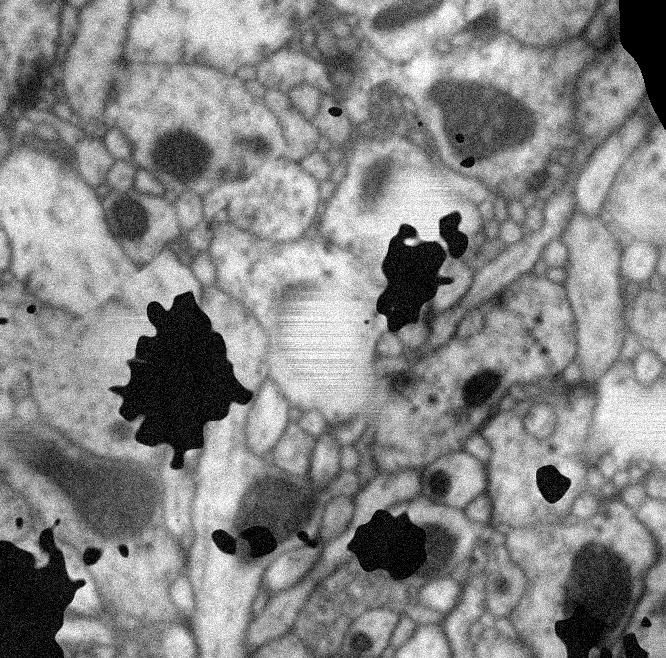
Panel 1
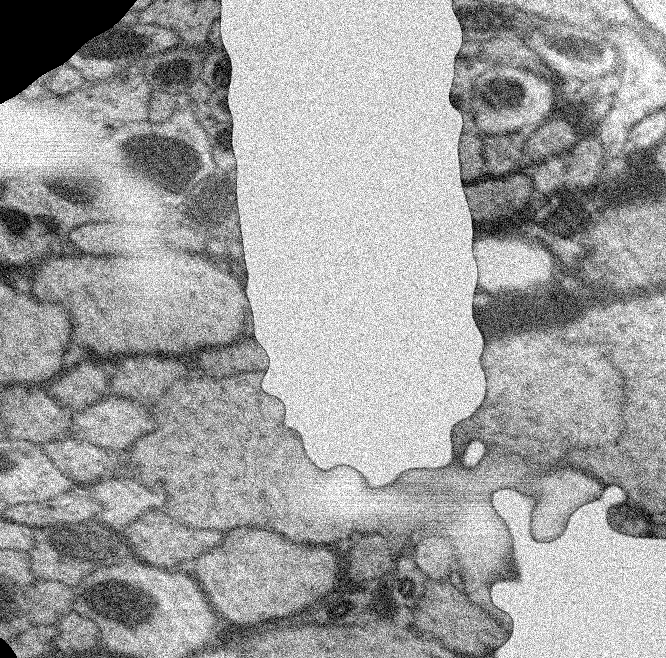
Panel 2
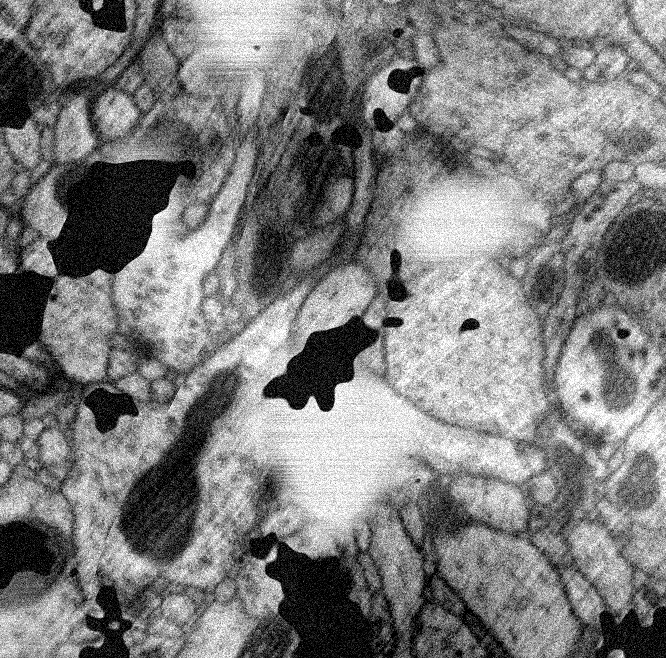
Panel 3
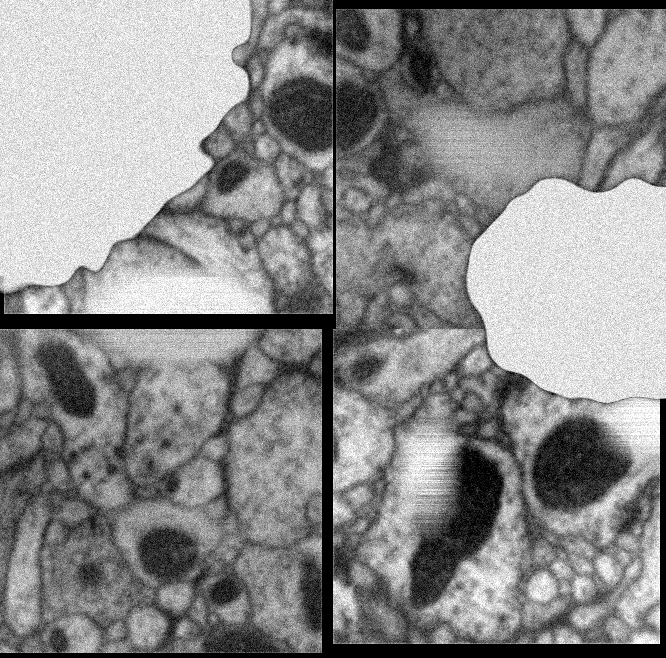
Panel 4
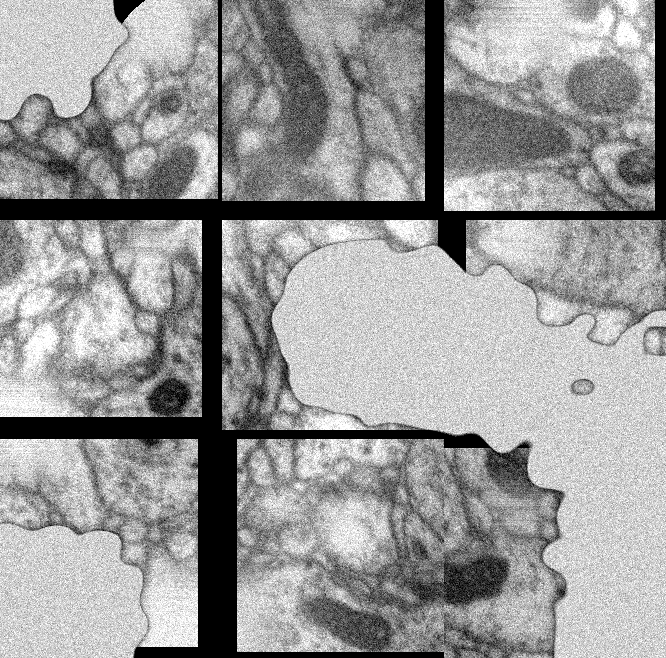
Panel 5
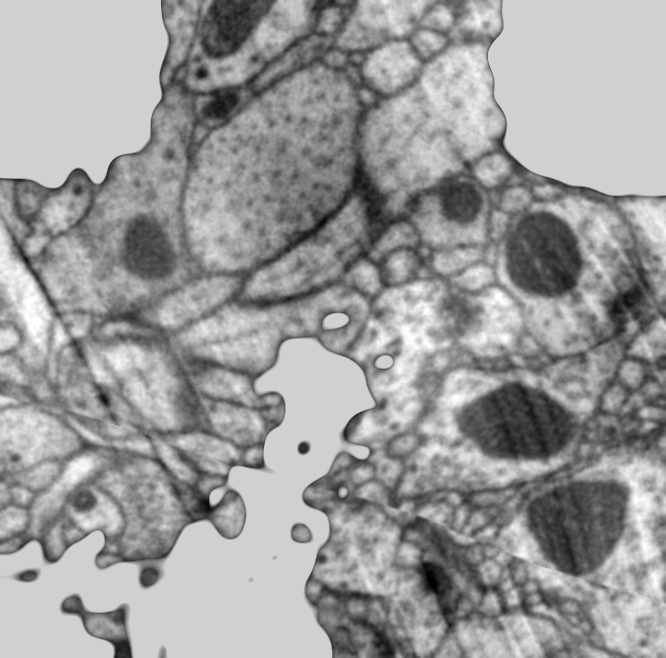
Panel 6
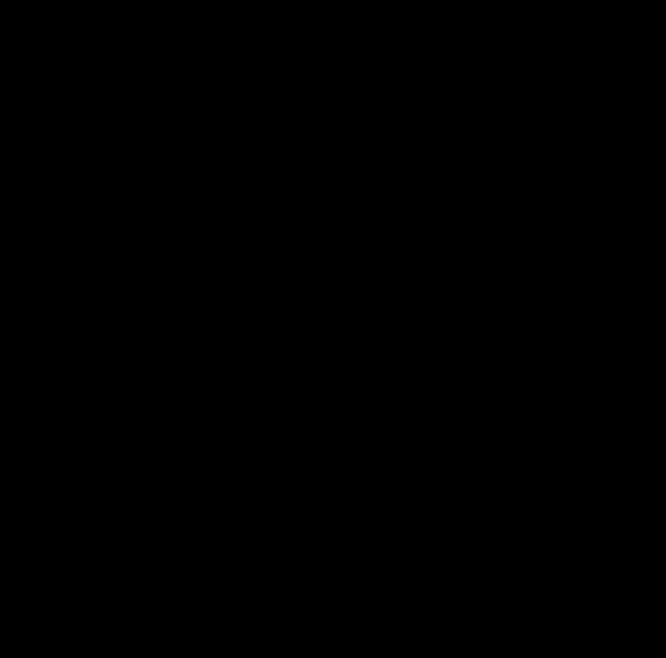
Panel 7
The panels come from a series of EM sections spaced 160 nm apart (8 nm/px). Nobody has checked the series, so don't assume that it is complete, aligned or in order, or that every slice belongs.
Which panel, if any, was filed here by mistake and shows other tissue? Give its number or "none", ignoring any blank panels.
2

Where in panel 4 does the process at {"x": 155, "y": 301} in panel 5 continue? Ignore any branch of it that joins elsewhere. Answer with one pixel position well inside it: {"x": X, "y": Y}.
{"x": 195, "y": 484}

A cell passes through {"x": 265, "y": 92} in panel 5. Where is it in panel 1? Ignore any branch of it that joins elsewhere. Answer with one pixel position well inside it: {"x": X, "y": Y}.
{"x": 288, "y": 570}

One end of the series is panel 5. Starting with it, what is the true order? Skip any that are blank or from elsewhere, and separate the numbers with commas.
5, 1, 6, 4, 3

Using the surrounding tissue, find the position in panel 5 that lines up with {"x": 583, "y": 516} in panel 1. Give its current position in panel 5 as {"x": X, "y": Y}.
{"x": 22, "y": 300}

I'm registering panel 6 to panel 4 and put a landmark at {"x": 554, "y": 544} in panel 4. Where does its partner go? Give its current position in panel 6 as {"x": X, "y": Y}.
{"x": 489, "y": 526}

